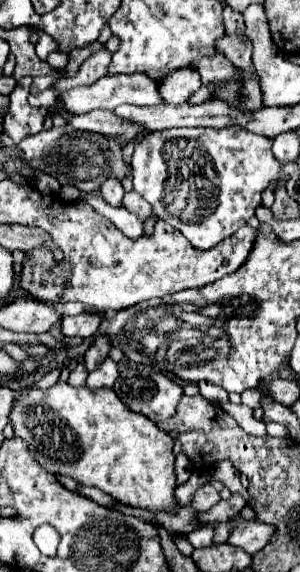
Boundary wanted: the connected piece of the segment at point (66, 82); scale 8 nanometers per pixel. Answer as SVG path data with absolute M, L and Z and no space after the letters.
M100 49L96 53L92 53L80 67L80 71L76 73L76 77L72 79L58 79L54 83L54 87L58 89L58 93L68 91L72 87L80 87L80 85L92 85L96 83L96 79L104 77L108 73L108 65L110 65L110 57L112 53L108 53L106 49Z

